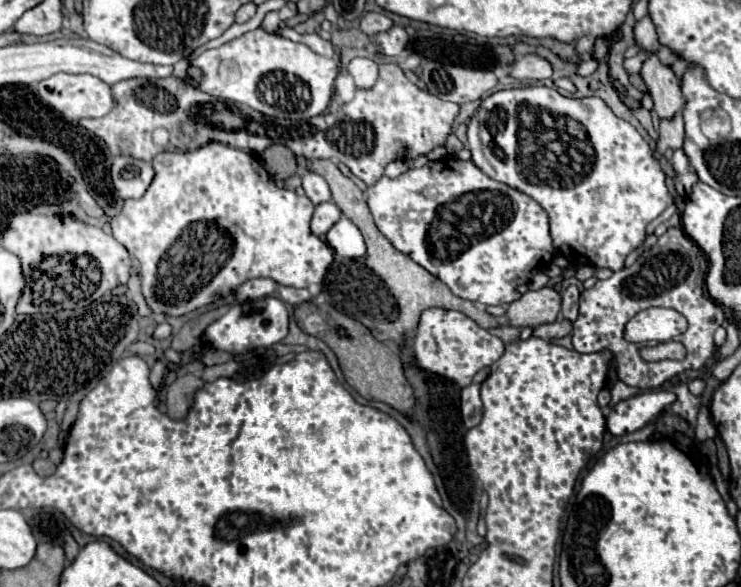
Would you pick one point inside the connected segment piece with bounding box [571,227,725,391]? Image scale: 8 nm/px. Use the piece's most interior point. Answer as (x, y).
(672, 274)

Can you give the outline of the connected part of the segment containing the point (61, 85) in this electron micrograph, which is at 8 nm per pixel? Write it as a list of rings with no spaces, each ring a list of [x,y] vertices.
[[[57,73],[39,83],[39,93],[67,119],[103,117],[113,109],[111,87],[93,75]]]

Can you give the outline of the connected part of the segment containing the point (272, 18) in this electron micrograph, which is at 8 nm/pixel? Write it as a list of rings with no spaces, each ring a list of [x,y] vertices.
[[[271,11],[271,13],[267,13],[267,15],[265,15],[265,19],[263,19],[261,27],[263,27],[265,31],[269,31],[269,33],[275,33],[275,31],[279,29],[279,23],[281,23],[281,19],[279,19],[277,11]]]

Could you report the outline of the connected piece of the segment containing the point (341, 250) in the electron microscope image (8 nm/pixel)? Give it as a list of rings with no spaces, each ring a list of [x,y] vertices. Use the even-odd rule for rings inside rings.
[[[341,217],[329,231],[327,231],[329,247],[341,257],[363,257],[365,255],[365,241],[357,225],[345,217]]]

